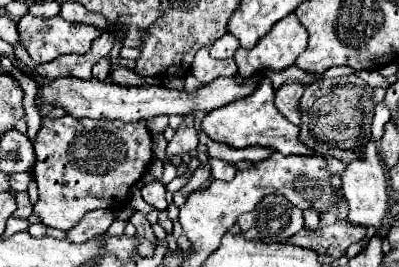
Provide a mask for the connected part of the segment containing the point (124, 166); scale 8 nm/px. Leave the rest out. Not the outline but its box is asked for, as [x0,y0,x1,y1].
[33,116,151,230]

